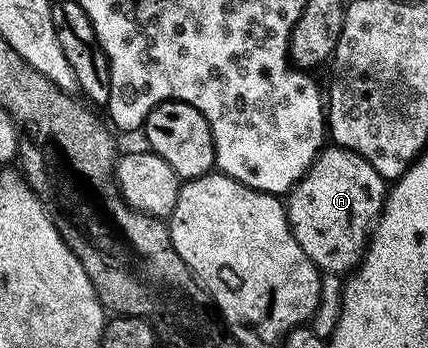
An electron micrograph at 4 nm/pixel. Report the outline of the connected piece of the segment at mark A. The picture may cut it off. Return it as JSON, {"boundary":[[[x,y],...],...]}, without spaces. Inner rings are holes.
{"boundary":[[[336,144],[326,145],[308,172],[295,183],[284,199],[287,220],[291,224],[295,240],[299,240],[299,248],[303,248],[303,252],[307,252],[307,256],[317,265],[317,269],[326,275],[345,276],[356,270],[365,256],[369,236],[381,216],[382,208],[385,207],[386,193],[386,178],[379,176],[379,172],[375,172],[375,168],[371,168],[371,164],[363,160],[363,156]]]}

